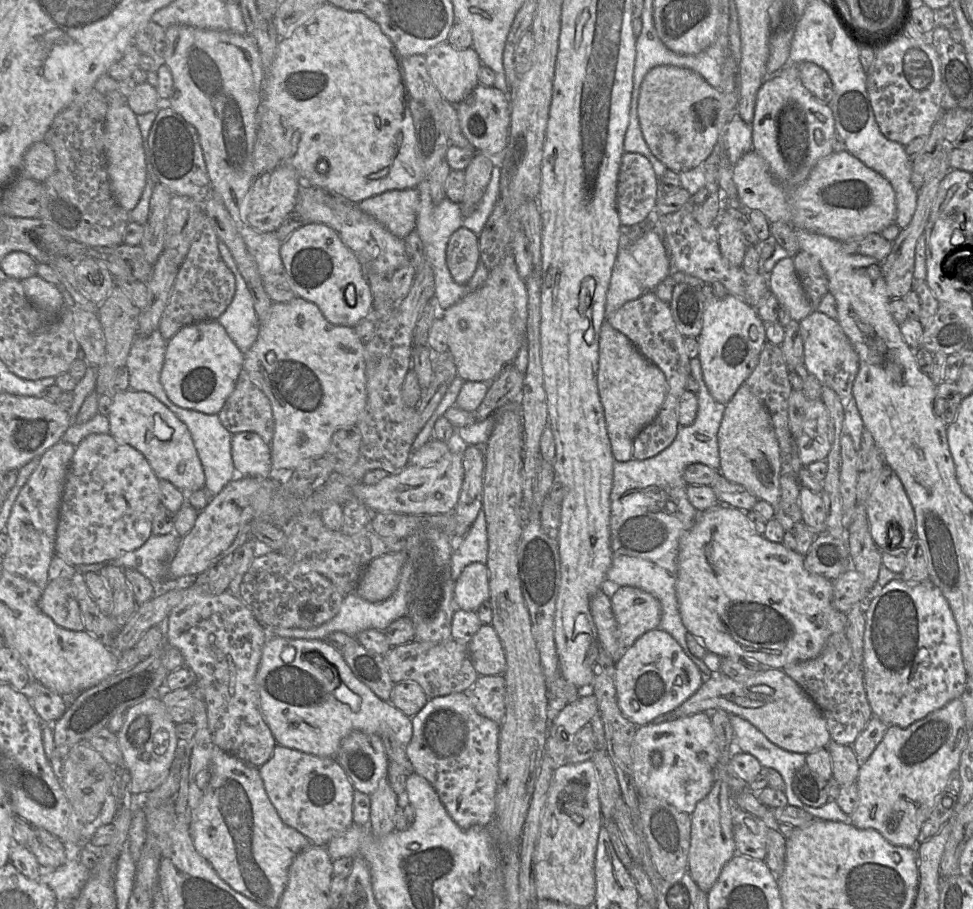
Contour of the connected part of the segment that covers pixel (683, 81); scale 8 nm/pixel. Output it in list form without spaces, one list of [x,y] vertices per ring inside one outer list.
[[[660,65],[651,68],[644,76],[638,97],[637,115],[643,138],[651,153],[665,167],[678,174],[702,164],[713,151],[724,127],[737,112],[738,93],[725,93],[712,87],[698,73],[683,67]]]

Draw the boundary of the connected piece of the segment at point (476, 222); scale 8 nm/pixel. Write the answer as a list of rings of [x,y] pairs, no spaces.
[[[495,165],[489,184],[479,204],[470,215],[463,217],[462,225],[478,236],[483,230],[495,204],[499,200],[500,172],[501,168]]]

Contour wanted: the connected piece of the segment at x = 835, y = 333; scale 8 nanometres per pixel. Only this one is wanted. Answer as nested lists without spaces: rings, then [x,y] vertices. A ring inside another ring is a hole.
[[[814,310],[799,321],[803,339],[803,362],[809,374],[814,375],[822,386],[834,390],[842,400],[852,398],[853,384],[859,370],[859,357],[839,322]]]

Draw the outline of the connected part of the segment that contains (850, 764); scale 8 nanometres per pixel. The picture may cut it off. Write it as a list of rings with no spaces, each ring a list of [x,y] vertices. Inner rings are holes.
[[[831,739],[827,744],[832,761],[832,776],[841,785],[856,782],[861,762],[851,745],[841,745]]]

